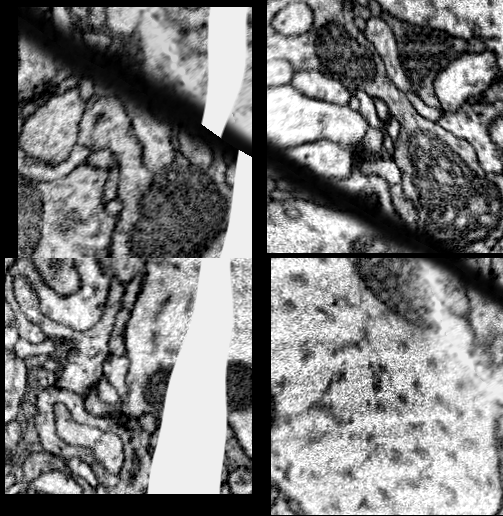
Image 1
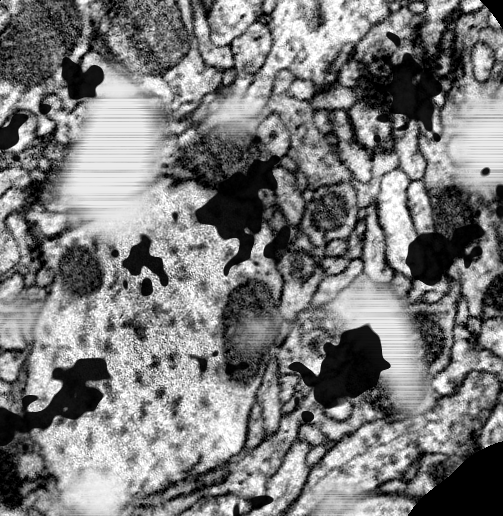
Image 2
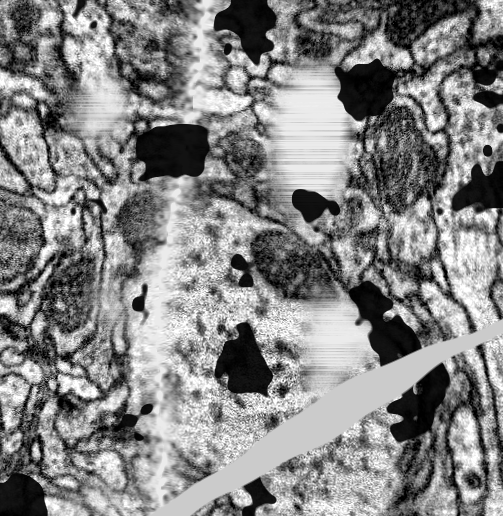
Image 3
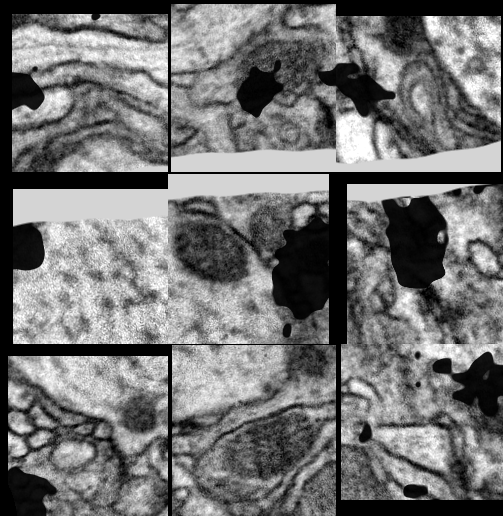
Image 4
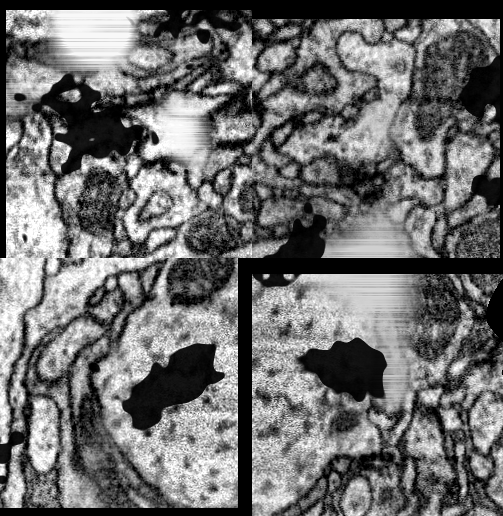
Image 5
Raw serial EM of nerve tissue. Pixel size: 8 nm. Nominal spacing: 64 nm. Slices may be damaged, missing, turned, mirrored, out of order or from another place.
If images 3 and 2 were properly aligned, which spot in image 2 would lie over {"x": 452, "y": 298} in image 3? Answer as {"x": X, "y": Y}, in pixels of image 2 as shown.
{"x": 309, "y": 461}

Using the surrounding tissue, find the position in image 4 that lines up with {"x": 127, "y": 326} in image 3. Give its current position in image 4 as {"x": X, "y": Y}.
{"x": 216, "y": 405}

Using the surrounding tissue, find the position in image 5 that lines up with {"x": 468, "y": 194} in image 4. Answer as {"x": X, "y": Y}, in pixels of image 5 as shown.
{"x": 216, "y": 47}

